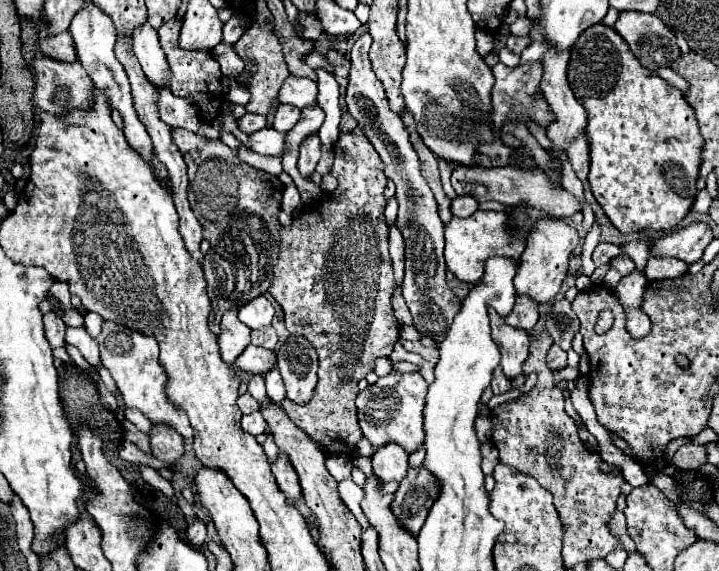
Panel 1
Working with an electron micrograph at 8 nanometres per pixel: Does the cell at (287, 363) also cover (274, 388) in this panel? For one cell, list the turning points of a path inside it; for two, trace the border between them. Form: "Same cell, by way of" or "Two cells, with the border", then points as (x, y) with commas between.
Two cells, with the border (275, 367), (278, 367), (278, 370), (280, 371), (283, 380), (285, 386), (286, 400)

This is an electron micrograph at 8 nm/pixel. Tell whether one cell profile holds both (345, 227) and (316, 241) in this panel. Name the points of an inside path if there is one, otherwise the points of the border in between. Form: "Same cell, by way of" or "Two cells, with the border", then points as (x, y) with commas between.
Same cell, by way of (331, 238)

